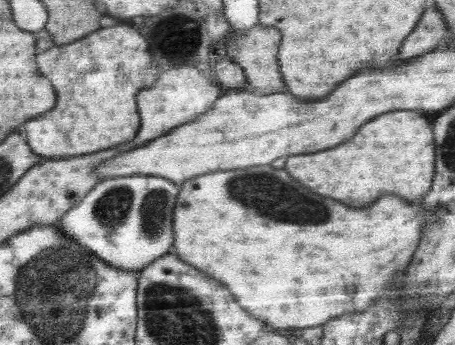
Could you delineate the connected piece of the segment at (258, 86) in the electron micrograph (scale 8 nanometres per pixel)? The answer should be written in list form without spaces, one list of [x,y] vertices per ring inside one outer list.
[[[258,24],[258,26],[250,29],[248,33],[229,35],[223,41],[221,51],[243,68],[249,89],[258,94],[266,95],[276,92],[288,92],[286,84],[282,82],[278,60],[276,60],[278,46],[280,46],[280,32],[278,32],[278,29]]]

